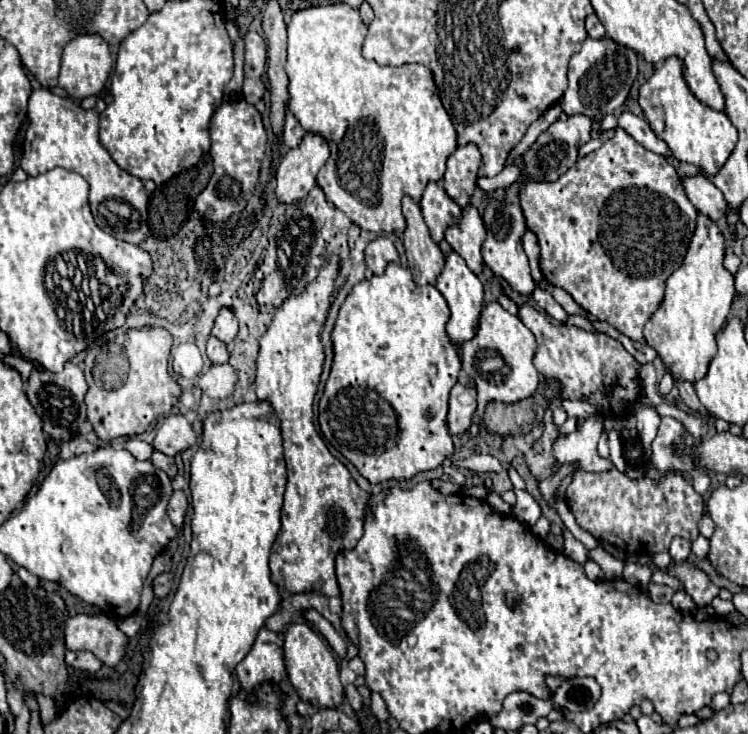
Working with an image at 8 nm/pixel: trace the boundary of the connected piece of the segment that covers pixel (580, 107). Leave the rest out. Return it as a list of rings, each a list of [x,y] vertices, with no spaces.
[[[587,38],[577,54],[569,60],[569,86],[559,100],[565,114],[585,114],[589,118],[603,118],[619,108],[637,76],[637,52],[613,42],[611,38]]]

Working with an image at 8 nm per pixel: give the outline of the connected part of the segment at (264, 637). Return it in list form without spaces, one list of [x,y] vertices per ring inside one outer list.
[[[261,628],[249,654],[237,664],[237,678],[245,690],[257,688],[261,682],[271,680],[281,684],[285,678],[283,640],[277,632]]]

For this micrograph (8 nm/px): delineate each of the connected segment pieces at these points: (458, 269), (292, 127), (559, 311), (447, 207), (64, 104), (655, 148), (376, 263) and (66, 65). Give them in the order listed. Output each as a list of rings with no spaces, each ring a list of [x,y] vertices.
[[[451,250],[445,258],[445,268],[443,272],[439,274],[437,278],[437,290],[443,294],[443,298],[447,300],[449,308],[451,308],[451,320],[447,322],[447,334],[451,336],[451,340],[455,344],[461,344],[469,338],[473,338],[475,330],[477,330],[477,318],[479,318],[479,312],[483,308],[483,284],[481,280],[467,268],[465,260],[455,252]]]
[[[287,102],[287,104],[285,104],[285,126],[283,126],[285,146],[287,146],[287,148],[295,148],[295,146],[301,142],[303,134],[305,134],[305,130],[303,130],[303,126],[299,124],[299,120],[295,120],[293,112],[289,110],[289,102]]]
[[[535,286],[535,290],[533,290],[533,300],[549,314],[549,316],[553,316],[557,322],[567,322],[569,320],[569,314],[553,300],[553,296],[545,290],[545,288],[541,288],[541,286]]]
[[[439,182],[427,184],[421,198],[421,212],[435,242],[441,242],[445,228],[461,218],[461,206],[447,196]]]
[[[49,88],[33,90],[29,96],[29,128],[21,168],[29,176],[39,176],[51,168],[67,168],[81,174],[91,186],[91,212],[99,228],[115,238],[139,244],[147,238],[147,194],[143,182],[123,172],[109,152],[99,144],[99,112],[85,110],[71,98],[61,98]]]
[[[623,112],[618,117],[618,127],[623,128],[627,134],[631,134],[641,146],[645,146],[647,150],[659,154],[659,156],[665,156],[665,158],[673,158],[671,156],[671,150],[667,148],[667,144],[655,136],[655,132],[649,128],[647,120],[631,114],[631,112]]]
[[[379,236],[377,240],[369,242],[365,250],[365,260],[373,274],[383,274],[389,262],[399,262],[399,252],[389,238]]]
[[[79,34],[63,50],[59,86],[65,88],[69,96],[79,98],[79,100],[87,96],[95,96],[103,90],[111,68],[113,68],[113,60],[111,60],[109,44],[99,34]]]

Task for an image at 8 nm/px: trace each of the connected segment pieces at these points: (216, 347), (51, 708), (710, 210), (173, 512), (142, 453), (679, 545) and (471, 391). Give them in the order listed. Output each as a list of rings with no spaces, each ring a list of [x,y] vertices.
[[[211,336],[209,342],[207,342],[207,356],[213,364],[225,364],[229,360],[227,346],[221,340],[217,340],[215,336]]]
[[[35,694],[37,702],[41,706],[41,718],[53,718],[55,714],[55,700],[51,696],[43,696],[43,694]]]
[[[703,176],[685,178],[683,186],[685,186],[685,192],[687,192],[687,198],[691,200],[691,204],[699,212],[707,214],[715,222],[719,218],[727,216],[727,202],[725,202],[723,192],[717,186],[713,186],[707,178],[703,178]]]
[[[181,490],[173,492],[173,496],[171,496],[171,500],[169,500],[167,512],[169,512],[171,522],[173,522],[177,528],[181,528],[181,524],[183,524],[185,510],[187,510],[187,498],[185,498],[185,494],[183,494]]]
[[[129,438],[129,440],[125,442],[125,448],[127,448],[137,460],[149,460],[149,456],[151,456],[151,452],[153,452],[153,446],[147,444],[147,442],[143,442],[143,440],[139,440],[139,438]]]
[[[677,536],[677,538],[671,542],[669,554],[671,554],[671,558],[673,558],[675,562],[685,562],[685,560],[689,558],[689,554],[691,554],[691,542]]]
[[[457,382],[449,398],[449,416],[447,416],[449,432],[461,434],[469,430],[475,410],[477,410],[477,390],[463,382]]]

